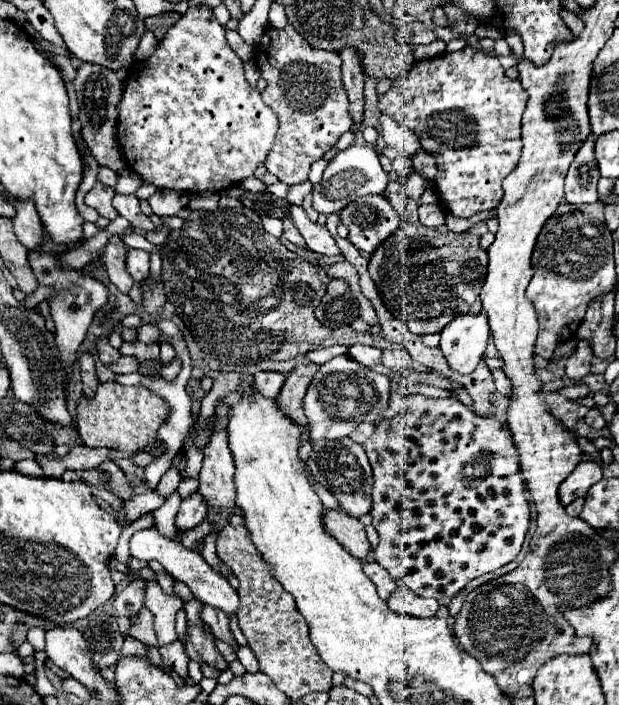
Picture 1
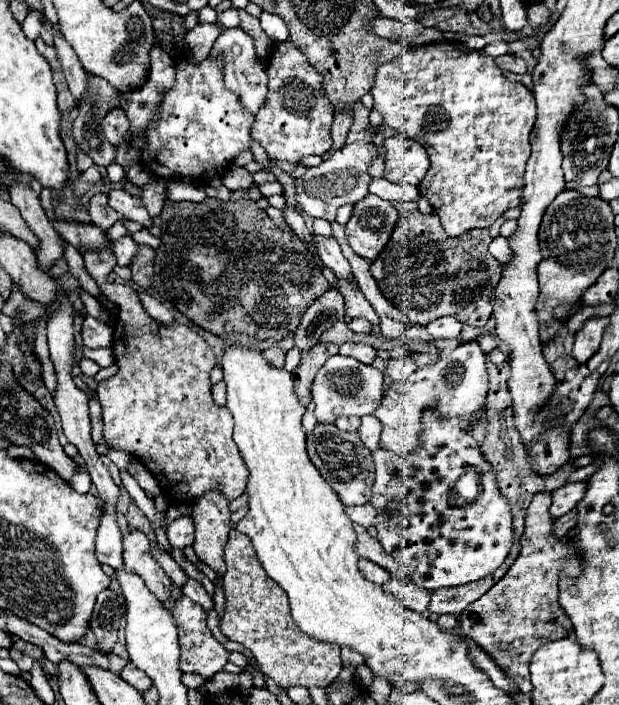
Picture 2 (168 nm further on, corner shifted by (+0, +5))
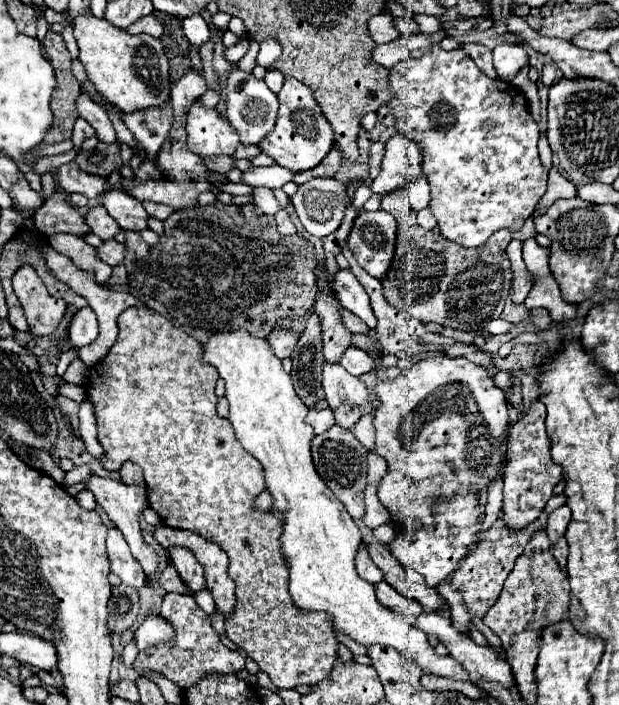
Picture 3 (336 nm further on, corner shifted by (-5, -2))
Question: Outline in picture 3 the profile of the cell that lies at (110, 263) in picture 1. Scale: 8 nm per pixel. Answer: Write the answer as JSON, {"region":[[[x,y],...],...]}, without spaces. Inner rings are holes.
{"region":[[[55,191],[51,197],[43,201],[43,207],[39,207],[33,215],[33,223],[45,235],[55,235],[55,233],[85,235],[89,233],[89,227],[85,225],[79,211],[59,191]]]}

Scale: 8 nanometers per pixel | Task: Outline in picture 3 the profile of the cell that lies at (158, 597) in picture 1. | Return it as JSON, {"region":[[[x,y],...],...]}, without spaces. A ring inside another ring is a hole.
{"region":[[[75,465],[69,473],[65,473],[65,483],[67,483],[67,485],[83,483],[85,489],[89,489],[89,491],[95,495],[95,501],[105,509],[105,513],[109,515],[109,519],[113,521],[113,525],[123,533],[125,541],[127,541],[129,547],[131,547],[133,557],[141,563],[143,571],[145,571],[147,575],[153,575],[155,569],[157,569],[157,553],[153,551],[151,545],[145,543],[145,539],[143,539],[143,535],[141,535],[141,527],[139,527],[139,515],[141,515],[141,511],[147,507],[145,487],[143,487],[143,485],[129,487],[129,485],[123,485],[121,481],[113,481],[113,479],[109,479],[109,477],[99,477],[99,475],[95,475],[87,465]]]}

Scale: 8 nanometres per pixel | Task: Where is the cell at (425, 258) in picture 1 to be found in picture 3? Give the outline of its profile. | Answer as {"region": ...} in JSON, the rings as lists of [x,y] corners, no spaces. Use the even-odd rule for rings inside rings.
{"region":[[[405,189],[391,191],[381,197],[381,209],[391,213],[397,221],[395,257],[387,271],[387,277],[383,279],[385,299],[391,305],[407,311],[411,317],[423,323],[431,321],[431,323],[439,323],[439,325],[459,329],[459,331],[483,331],[491,319],[497,319],[501,315],[505,301],[509,297],[509,291],[511,291],[513,271],[511,271],[511,263],[505,253],[511,241],[511,231],[497,231],[491,239],[487,239],[483,247],[465,249],[465,247],[459,247],[457,243],[451,243],[449,239],[443,239],[443,235],[421,229],[417,225],[417,211],[407,201],[403,203],[401,199],[407,199]]]}

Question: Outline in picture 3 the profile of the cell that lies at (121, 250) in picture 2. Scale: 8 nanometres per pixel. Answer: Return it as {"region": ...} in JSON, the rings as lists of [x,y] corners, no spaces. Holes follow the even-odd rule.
{"region":[[[107,239],[99,247],[95,247],[95,251],[99,251],[99,259],[103,259],[103,263],[113,267],[113,265],[119,265],[123,261],[125,247],[121,243],[117,243],[115,239]]]}

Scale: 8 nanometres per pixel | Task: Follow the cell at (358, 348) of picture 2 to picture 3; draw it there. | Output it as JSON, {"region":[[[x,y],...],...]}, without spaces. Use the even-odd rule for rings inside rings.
{"region":[[[349,347],[349,349],[343,353],[343,357],[341,357],[339,363],[341,363],[351,375],[357,375],[357,377],[375,369],[373,359],[371,359],[363,349],[357,349],[357,347]]]}

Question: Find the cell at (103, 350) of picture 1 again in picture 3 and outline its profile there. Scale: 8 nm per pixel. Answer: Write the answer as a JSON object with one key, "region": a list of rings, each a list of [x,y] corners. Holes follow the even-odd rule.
{"region":[[[83,307],[79,309],[69,323],[69,341],[73,343],[73,347],[85,347],[89,343],[95,341],[95,335],[99,335],[97,329],[97,317],[91,311],[91,307]]]}

